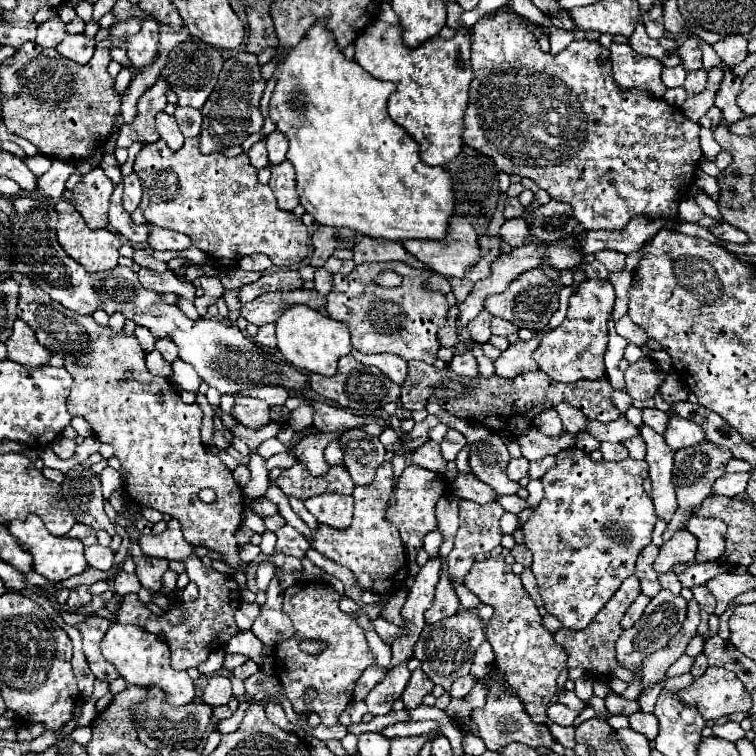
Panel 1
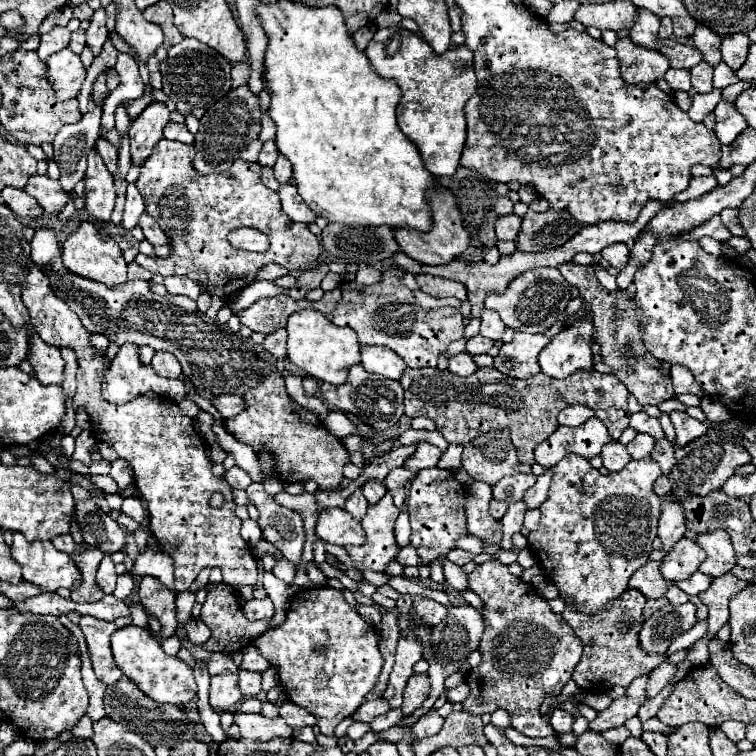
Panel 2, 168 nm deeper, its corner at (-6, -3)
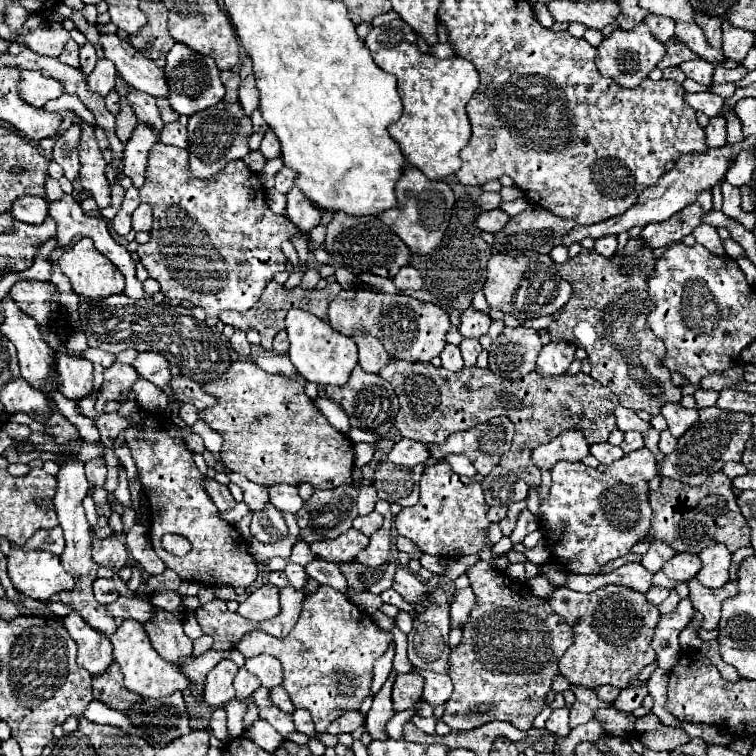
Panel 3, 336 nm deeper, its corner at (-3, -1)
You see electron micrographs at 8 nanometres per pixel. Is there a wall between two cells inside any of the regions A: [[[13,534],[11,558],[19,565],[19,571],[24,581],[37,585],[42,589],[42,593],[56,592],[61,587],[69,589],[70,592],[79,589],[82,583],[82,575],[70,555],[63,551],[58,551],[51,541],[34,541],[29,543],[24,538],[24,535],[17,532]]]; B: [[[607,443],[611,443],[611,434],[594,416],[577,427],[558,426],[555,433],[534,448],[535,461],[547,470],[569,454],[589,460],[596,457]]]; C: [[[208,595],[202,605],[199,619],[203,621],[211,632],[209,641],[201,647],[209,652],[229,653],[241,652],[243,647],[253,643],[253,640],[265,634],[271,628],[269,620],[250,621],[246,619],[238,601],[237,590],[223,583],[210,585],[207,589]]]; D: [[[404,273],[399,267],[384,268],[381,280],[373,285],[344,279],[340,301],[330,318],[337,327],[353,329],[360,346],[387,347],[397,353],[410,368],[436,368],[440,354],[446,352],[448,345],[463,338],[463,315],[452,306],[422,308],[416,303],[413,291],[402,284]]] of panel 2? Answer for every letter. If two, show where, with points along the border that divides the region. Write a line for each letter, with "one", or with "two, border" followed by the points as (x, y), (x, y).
A: one
B: one
C: one
D: one

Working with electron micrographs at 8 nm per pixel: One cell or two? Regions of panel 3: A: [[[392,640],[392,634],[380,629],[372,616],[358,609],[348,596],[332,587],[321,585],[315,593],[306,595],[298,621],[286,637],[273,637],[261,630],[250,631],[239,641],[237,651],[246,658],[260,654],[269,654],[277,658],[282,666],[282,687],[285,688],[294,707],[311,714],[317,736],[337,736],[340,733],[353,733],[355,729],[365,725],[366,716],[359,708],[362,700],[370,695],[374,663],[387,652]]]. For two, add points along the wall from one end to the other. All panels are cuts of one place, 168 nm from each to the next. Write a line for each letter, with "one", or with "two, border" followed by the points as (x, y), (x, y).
A: two, border (358, 710), (343, 712), (326, 728), (327, 733)

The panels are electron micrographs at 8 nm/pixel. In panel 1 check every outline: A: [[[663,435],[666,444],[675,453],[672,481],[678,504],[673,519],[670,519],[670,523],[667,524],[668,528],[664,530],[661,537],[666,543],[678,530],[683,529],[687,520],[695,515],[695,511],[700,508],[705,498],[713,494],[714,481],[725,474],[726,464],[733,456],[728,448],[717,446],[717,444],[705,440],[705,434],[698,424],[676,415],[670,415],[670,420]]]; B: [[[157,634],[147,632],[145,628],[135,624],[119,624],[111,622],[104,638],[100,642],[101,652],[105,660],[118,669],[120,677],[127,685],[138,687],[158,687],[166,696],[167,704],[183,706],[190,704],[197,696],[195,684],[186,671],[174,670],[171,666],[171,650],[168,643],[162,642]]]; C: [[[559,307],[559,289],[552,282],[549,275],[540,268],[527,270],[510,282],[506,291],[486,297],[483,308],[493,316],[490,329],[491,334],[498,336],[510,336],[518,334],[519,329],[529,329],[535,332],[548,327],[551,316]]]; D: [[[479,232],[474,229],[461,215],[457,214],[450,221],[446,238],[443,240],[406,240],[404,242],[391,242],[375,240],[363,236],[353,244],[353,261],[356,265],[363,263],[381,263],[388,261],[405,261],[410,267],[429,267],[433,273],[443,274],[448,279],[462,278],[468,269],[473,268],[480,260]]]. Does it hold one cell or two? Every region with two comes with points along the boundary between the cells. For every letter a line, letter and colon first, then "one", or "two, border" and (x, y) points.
A: two, border (704, 438), (701, 442), (682, 447), (675, 453)
B: one
C: two, border (493, 317), (507, 319), (519, 328)
D: two, border (401, 242), (412, 254), (425, 266)

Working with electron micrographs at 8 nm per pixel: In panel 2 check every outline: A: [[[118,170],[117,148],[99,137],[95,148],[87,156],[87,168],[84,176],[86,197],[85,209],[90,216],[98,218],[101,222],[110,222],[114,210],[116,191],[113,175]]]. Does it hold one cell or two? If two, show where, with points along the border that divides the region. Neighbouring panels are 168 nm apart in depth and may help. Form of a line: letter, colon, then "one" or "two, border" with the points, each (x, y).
A: two, border (95, 147), (107, 170), (112, 175)

